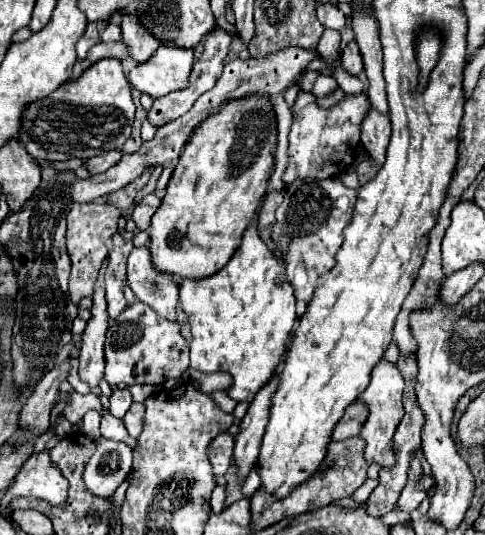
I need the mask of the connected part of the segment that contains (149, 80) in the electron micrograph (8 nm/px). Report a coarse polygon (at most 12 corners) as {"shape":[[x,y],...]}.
{"shape":[[159,46],[129,82],[151,98],[189,86],[193,50]]}

